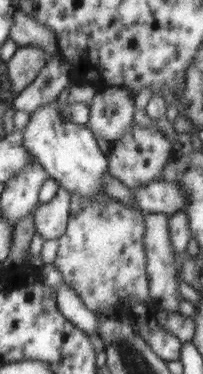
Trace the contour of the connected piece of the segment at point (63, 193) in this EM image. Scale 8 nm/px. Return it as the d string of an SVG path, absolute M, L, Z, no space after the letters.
M59 186L47 203L39 205L33 212L34 232L43 240L53 240L64 234L68 219L70 193Z

